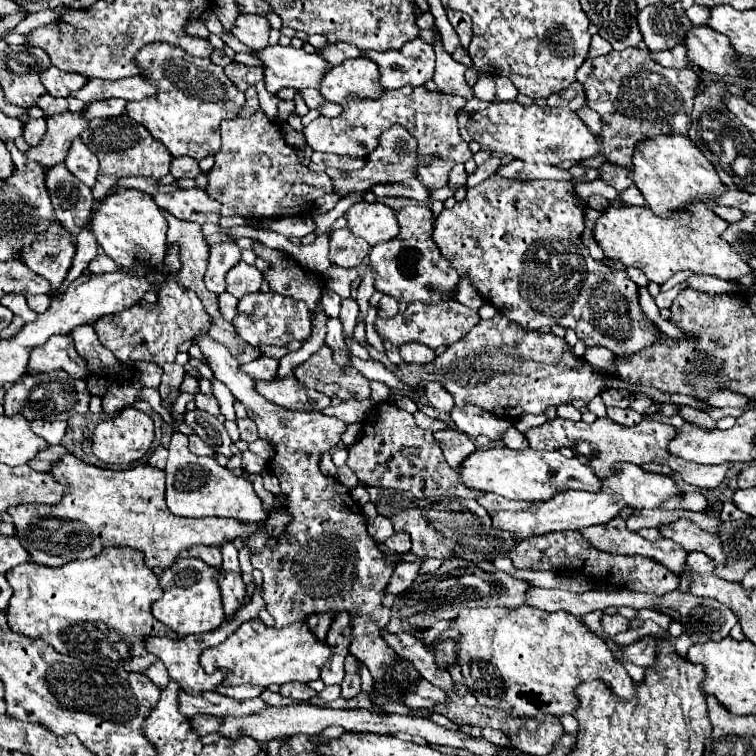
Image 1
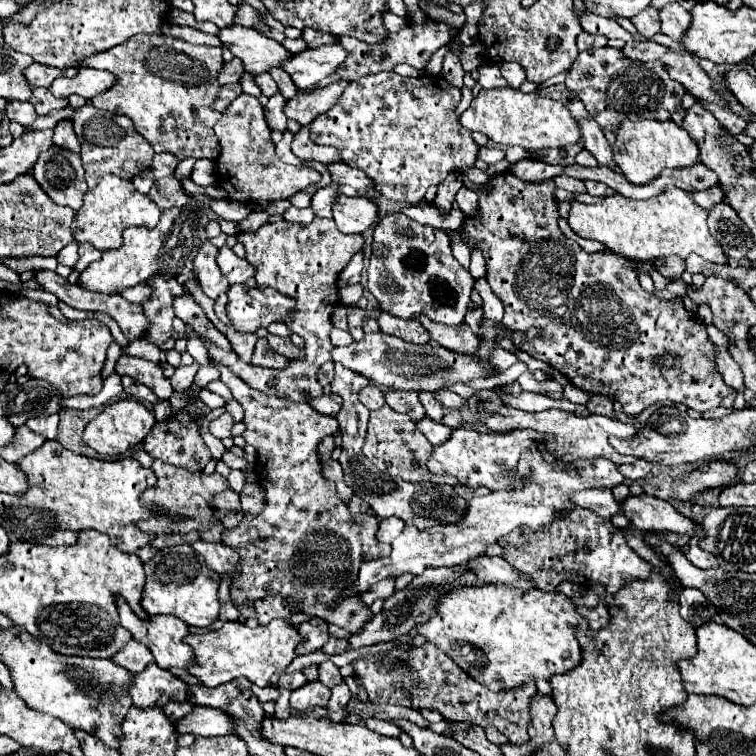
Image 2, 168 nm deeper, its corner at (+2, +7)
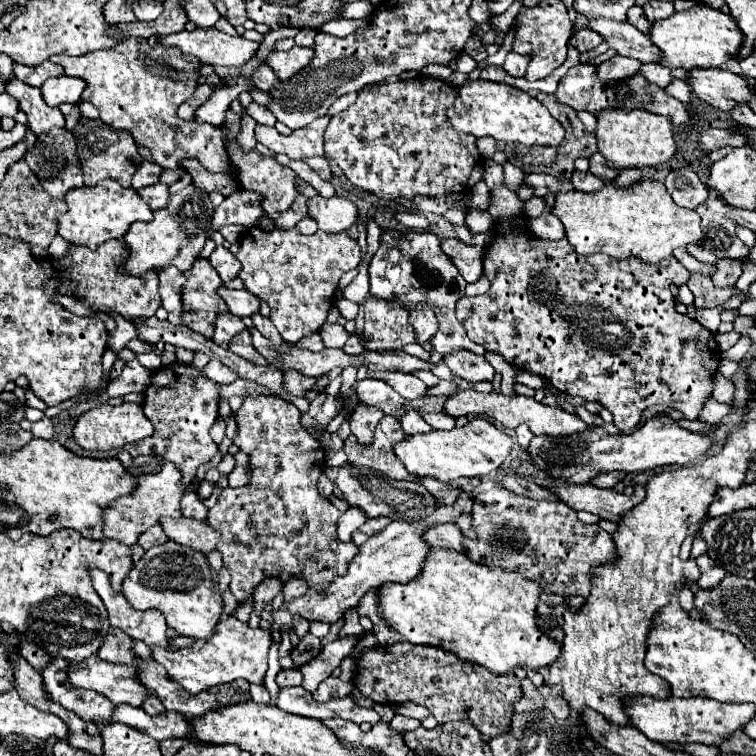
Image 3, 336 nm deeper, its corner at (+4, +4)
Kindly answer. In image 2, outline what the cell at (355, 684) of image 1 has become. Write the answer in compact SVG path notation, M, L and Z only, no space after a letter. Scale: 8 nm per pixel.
M336 686L332 690L332 696L330 696L330 702L328 702L328 718L332 722L344 722L348 712L346 712L346 704L350 702L352 694L348 690L348 686Z

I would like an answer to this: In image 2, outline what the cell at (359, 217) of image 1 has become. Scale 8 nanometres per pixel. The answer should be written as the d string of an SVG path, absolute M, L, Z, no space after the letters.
M338 196L332 208L332 218L342 234L362 234L376 222L378 208L362 196Z

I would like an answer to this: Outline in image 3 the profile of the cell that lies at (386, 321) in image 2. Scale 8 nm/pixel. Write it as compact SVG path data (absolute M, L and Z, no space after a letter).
M412 311L410 323L416 331L416 343L426 343L436 333L436 315L432 311Z

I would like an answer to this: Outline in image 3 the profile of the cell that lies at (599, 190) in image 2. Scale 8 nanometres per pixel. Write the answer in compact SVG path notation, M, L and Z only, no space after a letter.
M574 171L572 185L574 185L574 189L580 189L584 193L596 193L596 191L600 191L604 187L604 181L598 179L596 175L592 175L590 171L586 171L586 173Z

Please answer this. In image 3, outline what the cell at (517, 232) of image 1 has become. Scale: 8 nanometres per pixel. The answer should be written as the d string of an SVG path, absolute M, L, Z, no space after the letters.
M518 213L518 215L512 215L508 219L500 219L494 227L494 237L492 241L488 243L486 247L486 255L484 255L484 275L488 277L490 281L490 289L482 295L482 297L462 297L458 303L456 303L456 317L458 321L464 325L468 337L474 341L474 343L480 343L486 351L494 351L494 353L500 353L508 363L524 369L524 371L530 371L530 373L536 373L544 379L548 379L552 383L552 387L556 387L558 391L566 393L566 395L580 395L584 397L586 401L596 401L596 403L602 403L612 415L614 415L614 425L620 429L620 431L628 431L628 429L634 429L638 425L638 421L642 419L642 411L652 407L652 405L666 405L666 407L672 407L672 409L678 409L686 415L686 419L694 421L698 419L698 413L702 411L706 399L712 395L712 389L714 389L714 375L720 367L720 351L716 351L718 343L714 339L714 335L702 327L698 321L690 319L688 315L682 315L682 313L676 313L674 305L674 295L670 291L670 285L672 283L686 283L688 277L690 277L690 271L678 261L678 259L664 259L656 265L650 265L650 263L644 263L640 259L614 259L614 257L608 257L604 253L596 253L596 255L580 255L572 249L572 245L562 239L562 241L548 241L548 239L538 239L534 237L534 233L530 231L528 227L528 217L524 213Z

